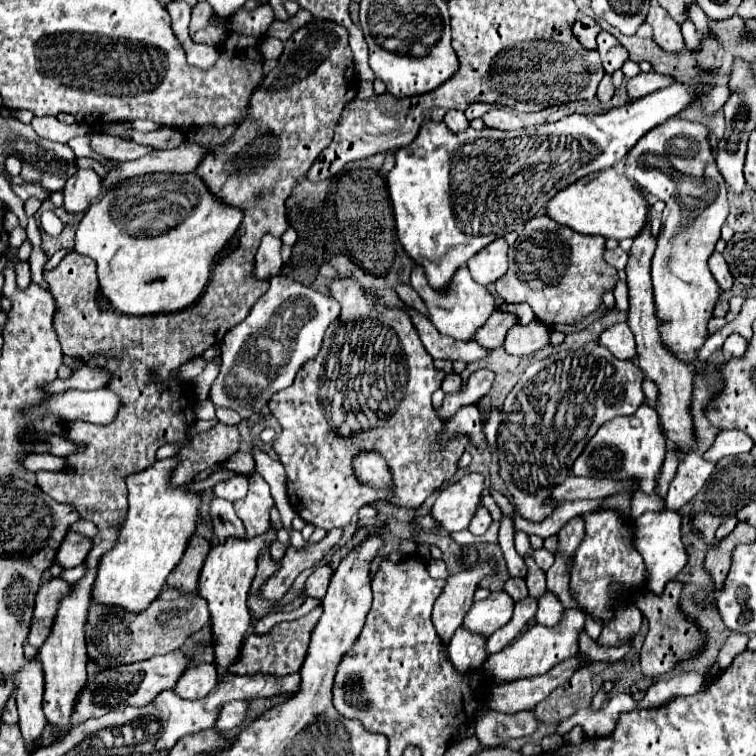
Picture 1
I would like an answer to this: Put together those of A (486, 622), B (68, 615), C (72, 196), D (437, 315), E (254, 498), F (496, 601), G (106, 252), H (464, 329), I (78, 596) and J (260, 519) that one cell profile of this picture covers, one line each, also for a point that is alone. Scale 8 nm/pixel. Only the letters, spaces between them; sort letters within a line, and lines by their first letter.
A F
B I
C
D H
E J
G

